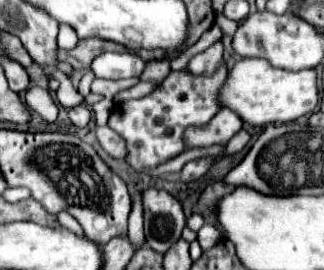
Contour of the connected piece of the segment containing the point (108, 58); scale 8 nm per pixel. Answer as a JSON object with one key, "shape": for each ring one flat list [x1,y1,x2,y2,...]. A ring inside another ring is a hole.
{"shape":[[102,52,92,62,92,72,96,78,106,80,120,80,120,78,132,78,140,76,146,62,142,58,136,58,136,54,120,54,120,52]]}

